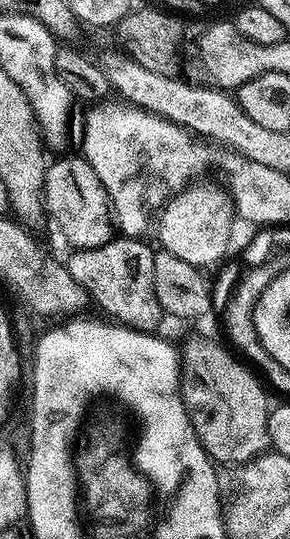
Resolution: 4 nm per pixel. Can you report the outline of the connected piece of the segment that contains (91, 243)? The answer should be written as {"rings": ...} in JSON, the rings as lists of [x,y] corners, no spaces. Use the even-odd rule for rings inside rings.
{"rings":[[[83,156],[61,157],[48,164],[44,201],[48,209],[57,217],[59,227],[70,248],[74,250],[96,248],[113,237],[113,217],[107,191],[101,185],[100,177]]]}

